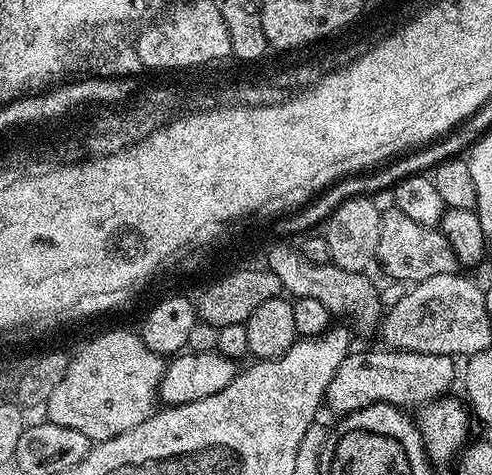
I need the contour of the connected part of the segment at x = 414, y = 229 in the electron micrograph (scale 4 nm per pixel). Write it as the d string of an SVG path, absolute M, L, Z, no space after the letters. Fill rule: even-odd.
M389 208L381 215L381 227L379 228L379 248L377 249L376 261L393 278L398 278L404 284L416 284L423 280L431 280L431 276L440 274L452 274L458 269L459 263L451 244L449 235L441 233L440 229L423 224L415 224L408 216L403 216L395 208Z

